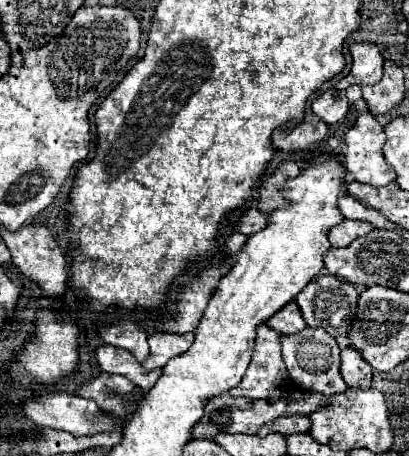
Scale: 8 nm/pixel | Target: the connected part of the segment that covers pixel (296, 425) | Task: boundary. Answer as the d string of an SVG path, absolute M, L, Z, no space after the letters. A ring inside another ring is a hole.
M291 414L291 416L283 416L283 418L277 418L275 422L269 422L267 426L263 426L263 430L259 430L259 436L267 436L271 432L279 432L283 436L289 436L289 434L301 434L301 432L307 432L311 428L311 420L309 416L301 416L301 414Z

